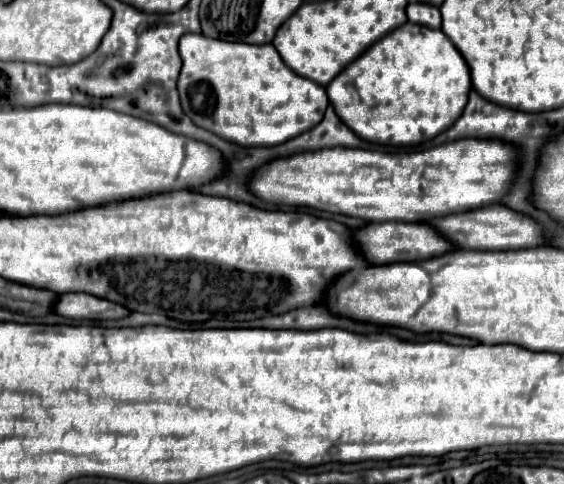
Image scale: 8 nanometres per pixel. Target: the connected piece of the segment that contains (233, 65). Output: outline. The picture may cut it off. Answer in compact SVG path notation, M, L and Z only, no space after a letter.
M186 33L180 37L178 51L182 57L178 93L184 113L198 127L226 141L244 147L280 145L316 127L324 117L328 107L324 87L294 75L272 45L228 43Z

